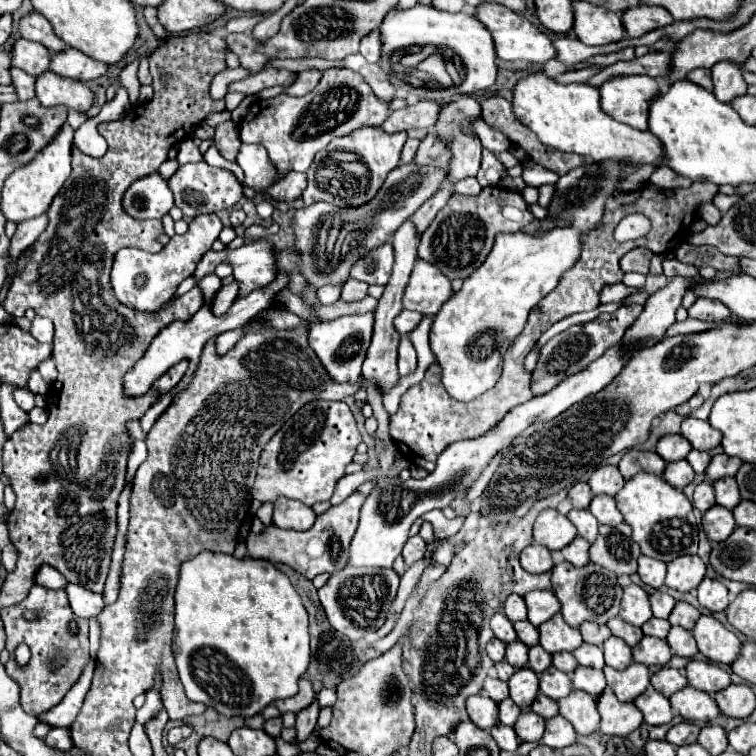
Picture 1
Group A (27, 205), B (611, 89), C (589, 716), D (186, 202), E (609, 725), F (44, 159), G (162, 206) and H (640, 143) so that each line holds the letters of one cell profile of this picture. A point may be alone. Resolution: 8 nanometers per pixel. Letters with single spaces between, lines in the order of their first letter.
A F
B
C
D
E
G
H

